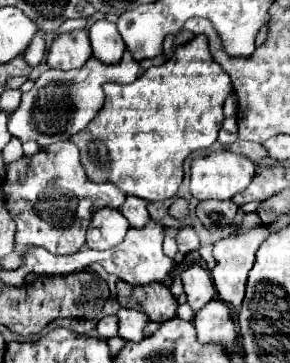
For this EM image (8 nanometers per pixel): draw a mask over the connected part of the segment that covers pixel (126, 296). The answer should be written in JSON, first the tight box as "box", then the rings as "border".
{"box":[116,281,178,323],"border":[[[124,281],[116,283],[118,301],[122,307],[134,307],[146,313],[150,321],[164,323],[176,315],[178,303],[170,289],[162,283],[150,283],[144,287],[136,287]]]}

